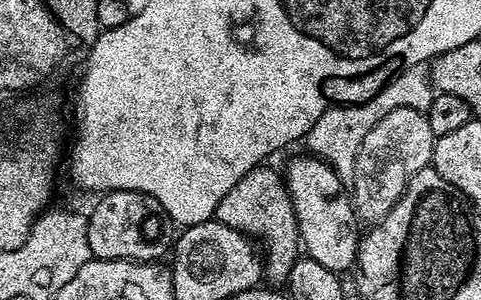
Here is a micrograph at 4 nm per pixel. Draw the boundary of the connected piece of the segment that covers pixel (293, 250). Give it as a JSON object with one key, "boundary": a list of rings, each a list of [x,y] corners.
{"boundary":[[[259,165],[244,173],[244,177],[240,177],[240,181],[224,193],[224,201],[220,201],[216,218],[218,222],[236,229],[241,235],[249,235],[260,244],[267,284],[285,284],[292,273],[292,265],[300,258],[300,240],[294,205],[285,178],[279,172],[277,175],[270,165]]]}

